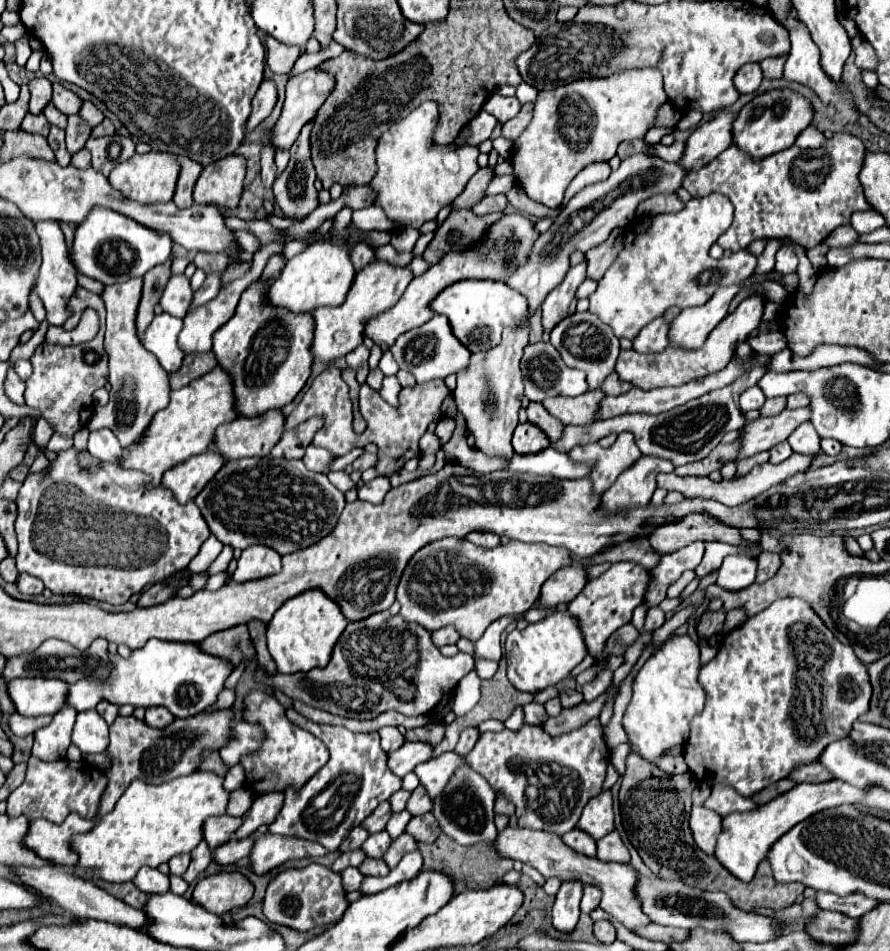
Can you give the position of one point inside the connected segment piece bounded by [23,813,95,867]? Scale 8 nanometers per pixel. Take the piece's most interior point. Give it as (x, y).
(50, 841)

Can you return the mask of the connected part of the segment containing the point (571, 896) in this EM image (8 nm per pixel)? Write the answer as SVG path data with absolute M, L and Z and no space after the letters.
M567 881L561 885L553 905L553 927L561 933L571 933L579 921L579 901L583 885L579 881Z

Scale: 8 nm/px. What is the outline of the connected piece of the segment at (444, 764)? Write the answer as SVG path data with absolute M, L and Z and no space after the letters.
M443 753L431 761L419 765L413 773L419 777L419 785L427 791L429 797L435 797L443 791L453 771L461 765L461 759L455 753Z

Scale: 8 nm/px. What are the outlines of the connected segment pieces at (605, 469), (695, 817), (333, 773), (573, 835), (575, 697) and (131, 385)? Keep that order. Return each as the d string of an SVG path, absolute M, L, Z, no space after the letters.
M621 433L617 441L603 449L599 443L587 443L577 445L569 451L569 457L573 461L591 461L595 463L593 473L589 475L593 479L595 493L605 493L613 481L623 473L627 467L631 467L639 457L639 449L631 437L631 433Z
M693 807L689 825L699 849L703 849L703 853L715 853L715 843L721 829L721 815L707 807Z
M287 709L291 723L307 729L311 735L321 739L331 753L331 759L319 769L309 783L297 793L287 789L283 808L276 820L269 826L272 834L281 837L299 837L323 845L327 851L335 851L349 831L381 803L387 801L399 787L401 779L387 769L387 753L379 745L379 733L353 733L345 727L317 725L295 709Z
M571 829L569 833L565 833L565 835L563 835L563 841L565 841L571 849L575 849L577 853L583 853L583 855L587 855L587 857L595 857L595 853L597 853L595 839L593 839L591 835L579 831L579 829Z
M563 689L561 695L559 695L559 699L561 699L561 705L567 707L567 709L583 703L583 695L579 691L571 691L571 689Z
M135 277L125 283L115 283L105 287L103 301L107 307L107 333L105 333L105 349L109 355L109 383L111 383L111 397L105 407L95 407L95 413L91 415L91 421L87 421L87 427L91 431L97 429L111 429L115 437L119 439L123 451L139 437L143 431L147 431L147 425L151 423L151 417L167 407L169 401L169 373L155 361L155 357L139 343L137 331L135 331L135 315L137 305L141 299L141 285L143 279Z

